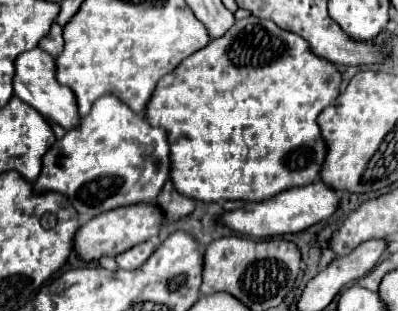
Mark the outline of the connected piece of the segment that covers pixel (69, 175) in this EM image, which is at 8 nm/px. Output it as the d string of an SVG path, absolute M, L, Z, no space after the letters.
M103 95L103 99L95 101L89 115L81 121L79 129L67 131L63 139L59 139L47 155L43 155L43 171L39 179L33 183L35 191L59 191L67 193L69 201L79 213L81 221L87 221L95 215L101 215L109 209L131 205L131 203L151 203L155 195L163 189L165 181L171 173L171 161L169 161L169 139L167 131L149 125L147 117L143 113L131 111L121 99L115 99L115 95Z

